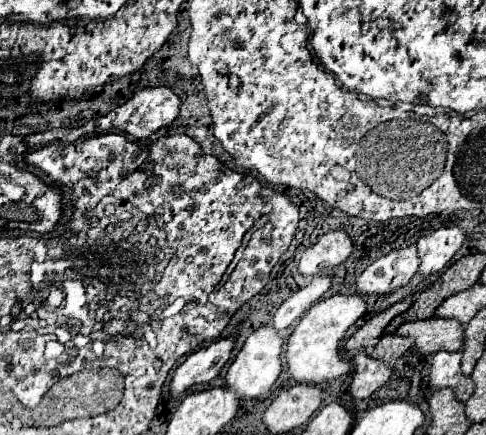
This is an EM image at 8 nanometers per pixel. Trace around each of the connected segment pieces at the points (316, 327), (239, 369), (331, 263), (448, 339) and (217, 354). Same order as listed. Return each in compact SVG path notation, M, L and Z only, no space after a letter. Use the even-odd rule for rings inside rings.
M360 294L330 296L316 302L296 324L286 342L288 374L302 384L326 384L350 372L350 362L342 354L344 332L366 312L366 302Z
M262 326L258 330L254 330L244 346L240 348L240 352L236 354L236 358L232 360L228 372L226 372L226 384L224 388L236 392L240 398L258 398L262 396L264 392L268 392L272 388L272 384L276 382L278 374L280 374L280 350L282 350L282 336L278 332L274 332L268 326Z
M334 230L324 234L314 246L310 246L298 264L300 274L304 276L318 276L326 270L332 270L346 262L346 258L352 254L352 240L346 232Z
M444 318L406 322L394 334L402 338L412 338L414 340L412 352L420 356L432 356L438 350L458 352L464 342L462 324L456 320L444 320Z
M224 338L192 352L176 368L170 380L170 398L178 398L184 390L214 380L222 370L222 366L228 362L232 348L234 348L234 338Z

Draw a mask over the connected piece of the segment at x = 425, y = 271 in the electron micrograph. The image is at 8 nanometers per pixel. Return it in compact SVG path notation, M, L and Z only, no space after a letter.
M456 226L438 228L432 234L420 238L416 244L420 258L418 274L426 278L430 274L440 272L446 266L446 262L458 252L462 242L464 242L464 232Z

